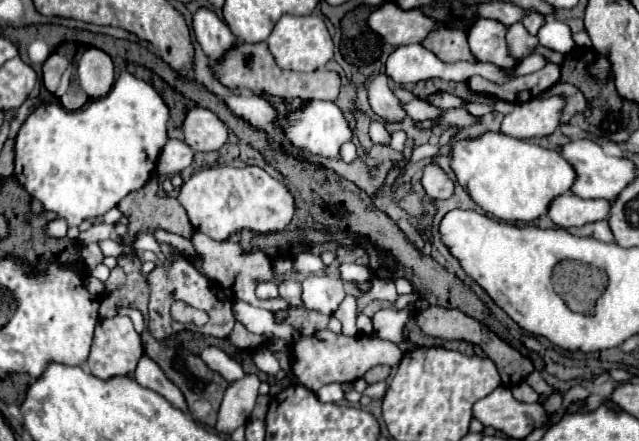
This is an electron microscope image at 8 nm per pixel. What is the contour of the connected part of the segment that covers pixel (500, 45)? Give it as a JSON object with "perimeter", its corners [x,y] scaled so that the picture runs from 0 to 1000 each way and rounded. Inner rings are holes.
{"perimeter":[[[748,43],[732,70],[732,102],[748,138],[779,152],[808,152],[811,143],[792,116],[792,61],[770,43]]]}

